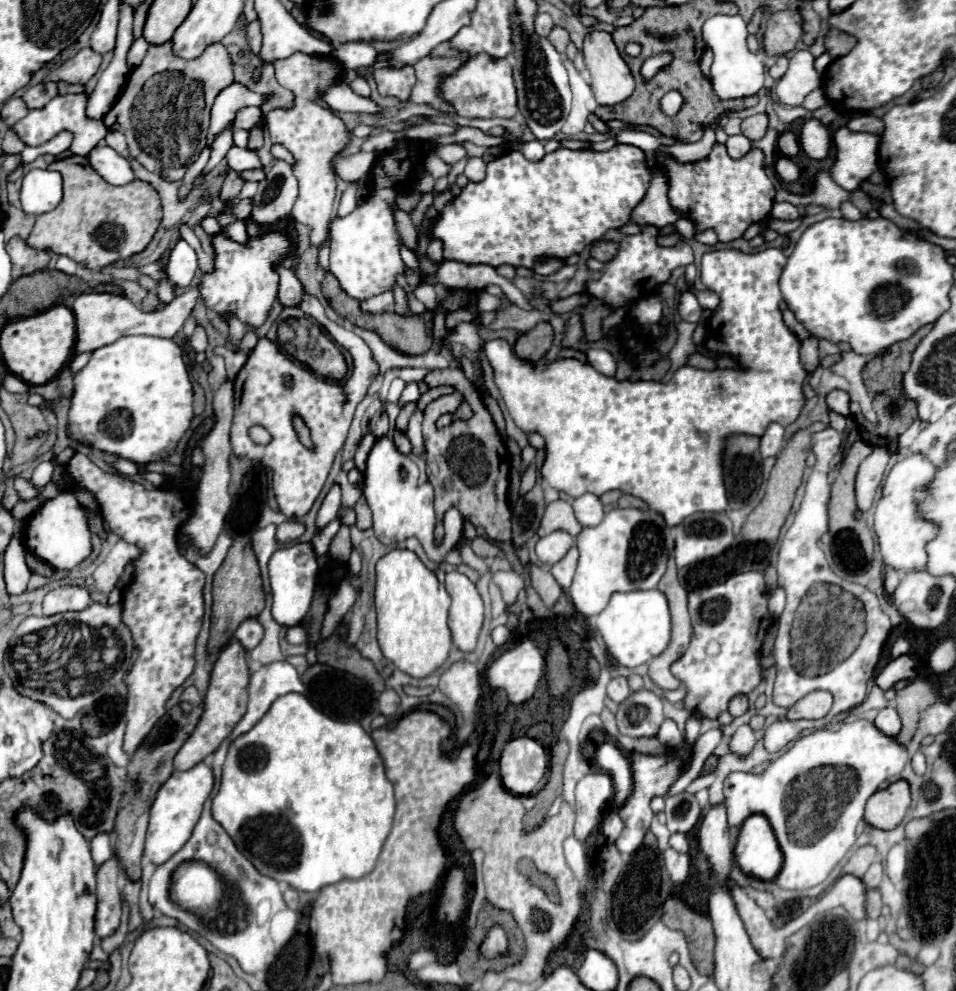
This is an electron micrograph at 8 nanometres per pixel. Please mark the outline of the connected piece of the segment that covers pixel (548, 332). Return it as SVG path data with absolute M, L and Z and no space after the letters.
M540 323L538 327L524 333L516 341L514 351L516 351L518 359L538 363L546 355L546 351L550 349L550 345L552 345L552 327L548 323Z

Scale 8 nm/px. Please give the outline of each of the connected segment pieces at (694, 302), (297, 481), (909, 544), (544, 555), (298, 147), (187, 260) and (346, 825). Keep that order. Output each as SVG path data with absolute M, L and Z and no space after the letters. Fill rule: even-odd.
M692 291L682 293L678 311L680 311L680 317L686 319L686 321L694 321L694 323L698 323L700 317L702 317L702 307L698 305L698 299L696 299L696 295L694 295Z
M304 293L298 309L322 323L326 333L352 355L354 371L348 377L348 387L318 377L304 365L296 363L296 359L292 359L290 355L284 355L284 351L270 339L258 339L256 347L248 355L248 361L244 363L234 381L236 415L230 433L230 445L236 457L252 459L272 469L274 497L280 513L288 519L300 519L310 511L332 469L336 453L344 447L354 409L366 397L366 391L378 373L368 345L358 335L354 335L350 327L342 327L330 321L324 313L322 303L314 295ZM286 377L290 377L290 387L286 387ZM292 413L300 415L310 429L314 449L306 449L300 443L292 425ZM252 425L262 425L272 435L272 441L268 445L256 445L250 437L246 437Z
M920 453L908 455L904 461L896 463L892 471L886 477L886 485L882 491L882 497L876 505L874 513L874 531L878 535L882 561L888 567L894 567L898 571L924 571L926 569L926 551L924 545L928 539L936 537L936 525L928 523L918 517L916 505L914 505L914 489L918 485L926 485L932 481L936 473L936 465L926 461Z
M554 531L554 533L542 537L536 543L536 555L538 555L540 563L554 565L568 553L568 549L572 545L574 545L574 537L572 535L568 535L566 531Z
M296 53L288 59L276 61L274 67L278 83L294 91L296 95L292 109L274 109L266 115L266 125L272 143L284 145L296 159L292 171L298 179L298 197L292 209L292 219L310 227L308 237L312 247L324 247L324 241L328 237L328 223L332 219L332 203L336 195L336 175L332 171L330 161L346 145L350 133L346 131L342 119L336 117L318 99L320 91L334 85L342 77L342 69L330 57L312 57L304 53Z
M184 239L178 241L174 251L170 253L170 261L168 261L168 269L166 269L168 277L178 287L190 287L194 281L196 269L198 269L196 251Z
M288 693L276 699L270 707L270 711L244 735L234 739L228 749L228 757L222 767L222 781L216 797L212 799L212 815L214 819L226 829L226 833L236 843L238 851L266 877L272 877L278 883L288 883L296 891L320 891L326 885L334 885L342 879L360 879L368 875L376 859L380 855L380 849L384 845L384 839L390 833L392 817L394 817L394 789L392 783L384 775L384 763L378 755L378 749L372 741L372 737L362 729L356 721L340 721L330 719L322 711L318 711L302 693Z

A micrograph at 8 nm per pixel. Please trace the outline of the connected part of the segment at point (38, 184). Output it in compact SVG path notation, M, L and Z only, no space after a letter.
M32 169L24 175L20 187L20 205L24 215L42 215L62 201L62 177L56 171Z

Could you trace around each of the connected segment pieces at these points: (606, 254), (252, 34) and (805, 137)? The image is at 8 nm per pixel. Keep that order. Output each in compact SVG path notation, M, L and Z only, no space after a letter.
M598 241L598 243L594 243L594 247L592 247L592 257L594 257L594 259L600 259L600 261L610 261L610 259L616 255L616 249L618 249L618 243Z
M252 21L248 25L248 43L252 47L252 53L260 53L260 47L262 47L262 33L260 33L260 23Z
M810 119L804 123L800 131L800 145L802 151L812 159L824 159L828 155L826 151L826 135L828 135L828 151L832 147L832 137L826 125L822 125L818 119Z

